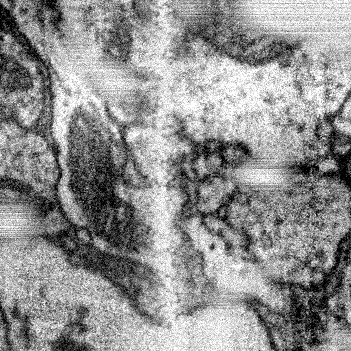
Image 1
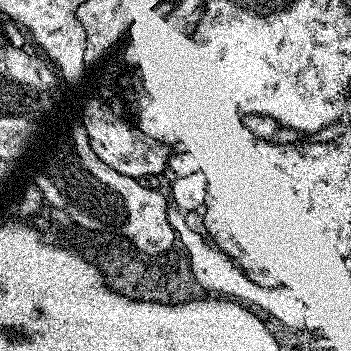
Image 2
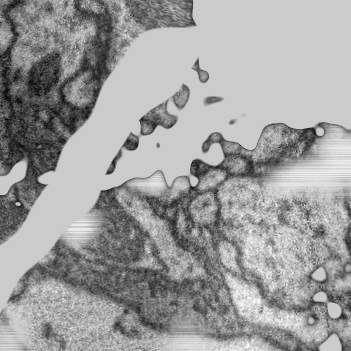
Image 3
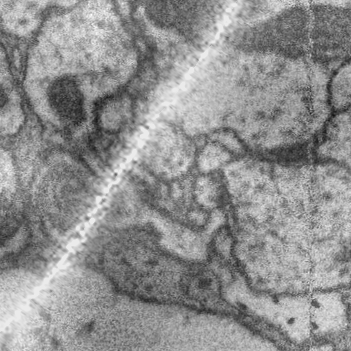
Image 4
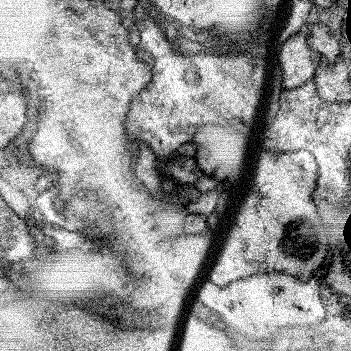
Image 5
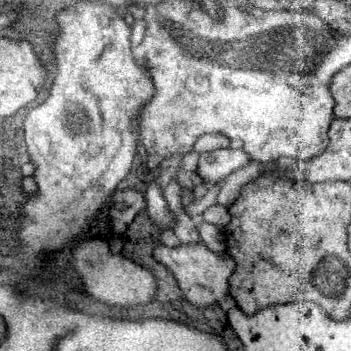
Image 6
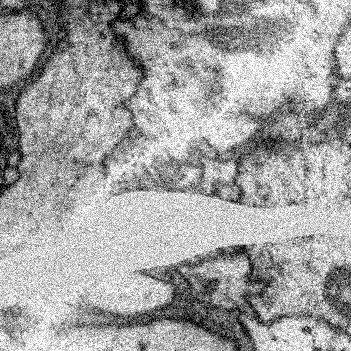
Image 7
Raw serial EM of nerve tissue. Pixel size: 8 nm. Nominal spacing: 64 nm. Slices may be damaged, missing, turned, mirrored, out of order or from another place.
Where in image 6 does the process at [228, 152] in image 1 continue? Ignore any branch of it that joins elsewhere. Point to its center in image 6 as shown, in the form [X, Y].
[209, 143]

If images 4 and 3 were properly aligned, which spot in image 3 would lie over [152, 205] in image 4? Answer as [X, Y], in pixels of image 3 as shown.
[162, 233]

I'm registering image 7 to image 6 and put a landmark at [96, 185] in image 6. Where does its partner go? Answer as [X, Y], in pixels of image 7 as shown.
[86, 160]

